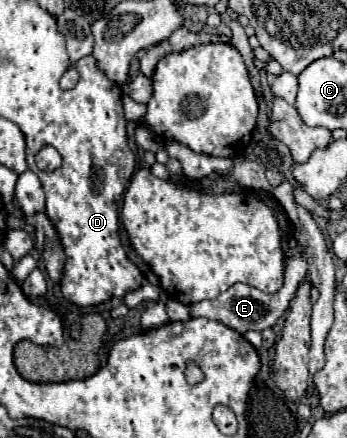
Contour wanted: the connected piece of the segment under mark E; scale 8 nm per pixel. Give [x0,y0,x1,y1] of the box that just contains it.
[189,249,307,333]

